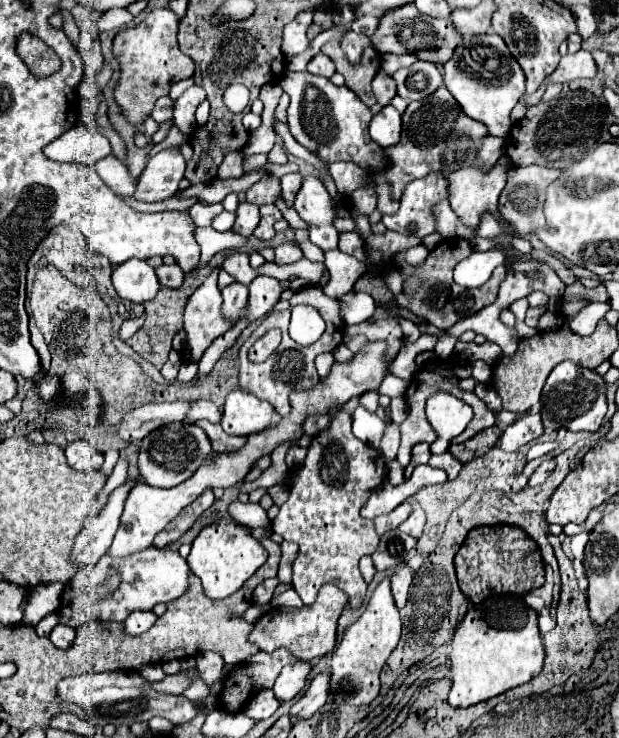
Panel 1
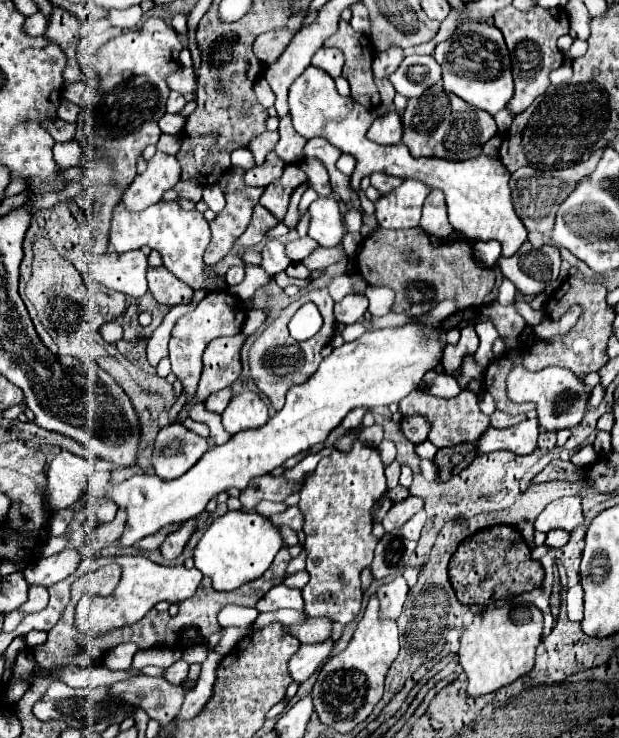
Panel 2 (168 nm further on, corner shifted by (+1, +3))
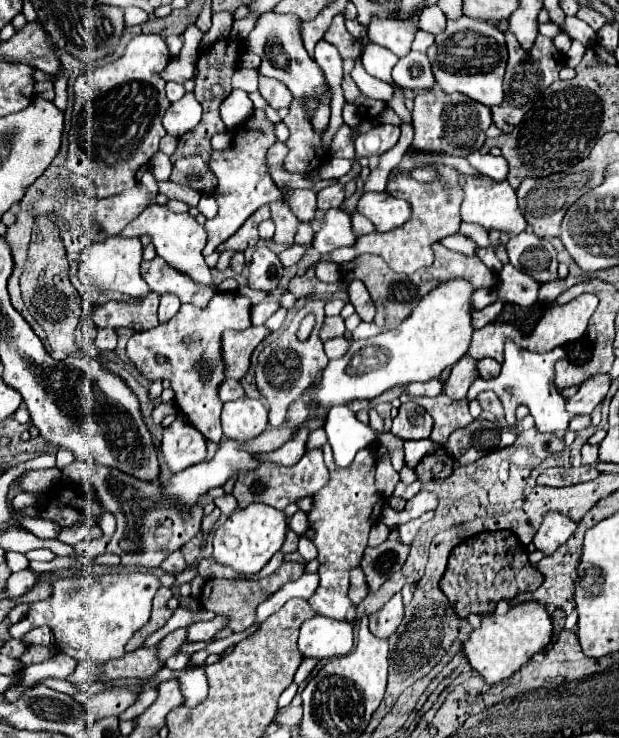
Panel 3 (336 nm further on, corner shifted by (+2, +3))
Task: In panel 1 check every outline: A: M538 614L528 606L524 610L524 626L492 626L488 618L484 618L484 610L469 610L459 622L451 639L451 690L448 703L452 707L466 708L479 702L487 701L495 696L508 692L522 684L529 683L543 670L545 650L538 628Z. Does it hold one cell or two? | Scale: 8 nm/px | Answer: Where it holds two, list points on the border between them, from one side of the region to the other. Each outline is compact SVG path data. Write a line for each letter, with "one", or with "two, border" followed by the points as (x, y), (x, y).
A: one

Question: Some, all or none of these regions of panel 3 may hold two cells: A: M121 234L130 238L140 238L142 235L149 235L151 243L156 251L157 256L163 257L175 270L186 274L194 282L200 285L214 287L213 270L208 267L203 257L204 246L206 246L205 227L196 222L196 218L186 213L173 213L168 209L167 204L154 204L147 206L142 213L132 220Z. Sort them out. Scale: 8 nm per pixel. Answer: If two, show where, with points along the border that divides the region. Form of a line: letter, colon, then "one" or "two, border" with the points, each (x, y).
A: one

